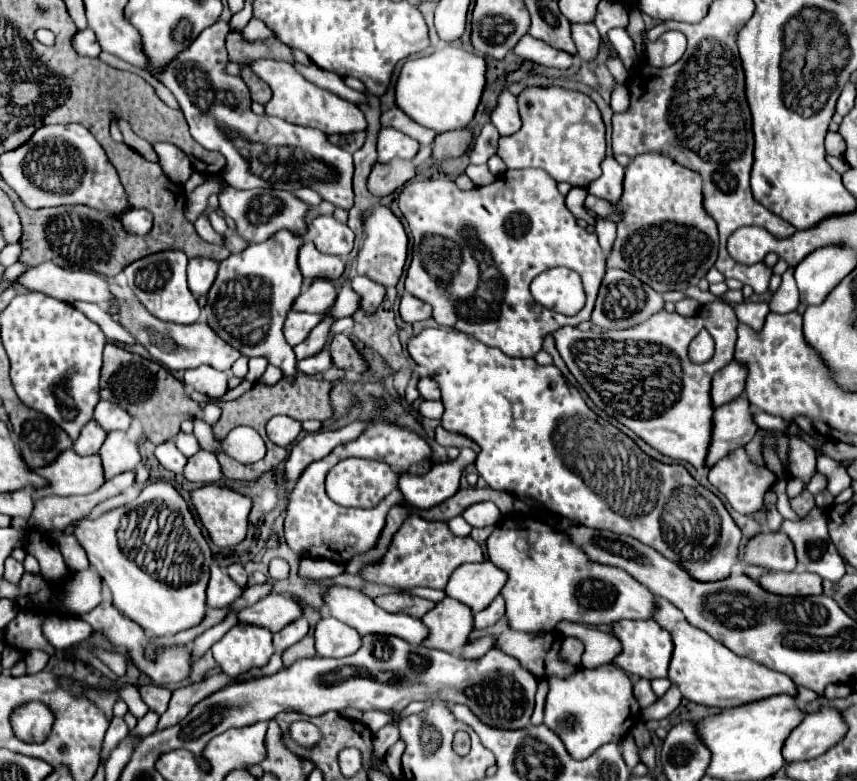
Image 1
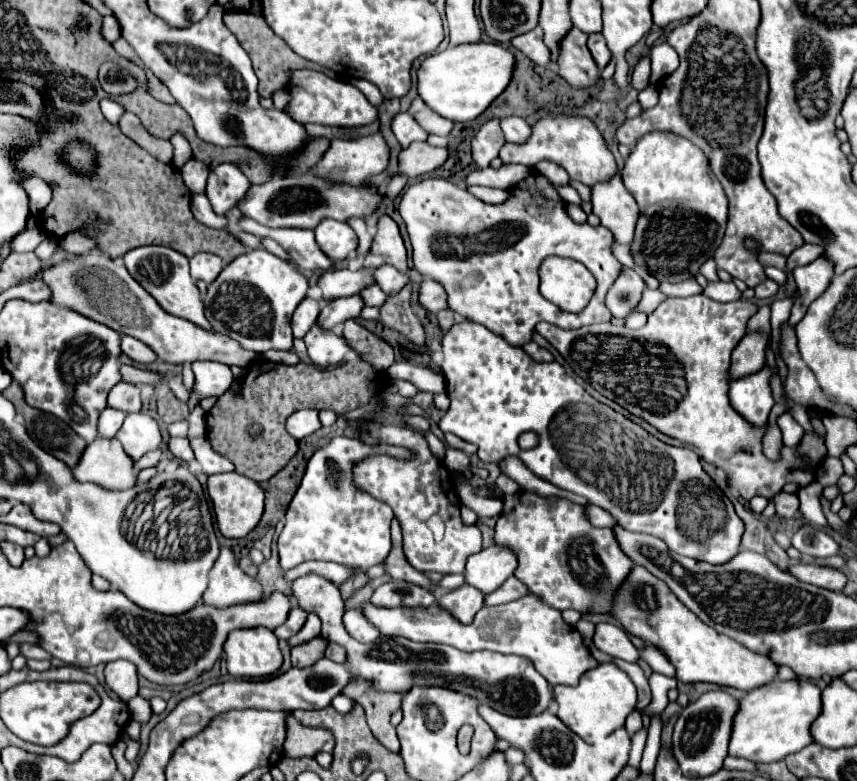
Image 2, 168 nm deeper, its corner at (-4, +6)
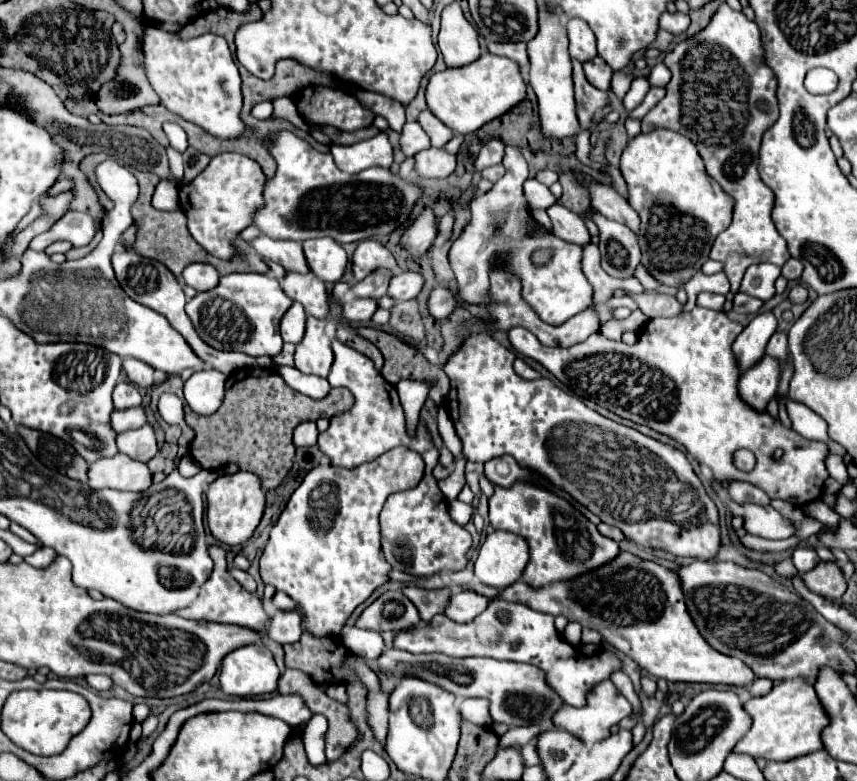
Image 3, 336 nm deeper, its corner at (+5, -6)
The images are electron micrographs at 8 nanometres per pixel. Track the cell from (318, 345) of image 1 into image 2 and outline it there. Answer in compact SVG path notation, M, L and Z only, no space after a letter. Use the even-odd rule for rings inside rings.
M348 296L348 298L332 300L332 302L322 306L316 326L320 326L322 330L332 330L334 326L346 322L348 318L358 318L362 308L364 308L364 302L360 296Z

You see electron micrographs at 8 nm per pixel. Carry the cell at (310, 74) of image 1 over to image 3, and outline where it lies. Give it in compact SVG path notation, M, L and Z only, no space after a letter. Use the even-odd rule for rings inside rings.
M407 122L401 134L401 148L405 152L405 156L415 156L419 150L429 148L431 142L427 138L427 134L421 130L419 122Z

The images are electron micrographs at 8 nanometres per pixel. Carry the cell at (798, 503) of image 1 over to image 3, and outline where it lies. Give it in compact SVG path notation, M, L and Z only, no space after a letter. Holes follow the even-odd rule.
M731 482L727 484L727 490L729 490L729 496L735 500L735 502L753 502L753 504L761 504L761 506L767 506L769 504L769 496L757 488L757 486L751 486L749 482Z

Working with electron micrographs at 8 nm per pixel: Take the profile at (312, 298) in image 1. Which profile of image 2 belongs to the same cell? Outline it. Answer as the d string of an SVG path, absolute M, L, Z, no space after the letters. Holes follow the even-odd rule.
M328 270L318 278L318 288L322 290L322 302L358 294L368 284L374 284L370 270L356 270L356 272Z

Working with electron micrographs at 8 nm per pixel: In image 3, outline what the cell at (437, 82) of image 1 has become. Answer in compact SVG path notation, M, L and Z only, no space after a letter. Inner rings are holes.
M483 52L475 62L459 68L447 68L431 74L427 84L429 110L451 130L459 134L471 134L487 122L501 118L527 96L527 84L521 76L521 68L515 60Z

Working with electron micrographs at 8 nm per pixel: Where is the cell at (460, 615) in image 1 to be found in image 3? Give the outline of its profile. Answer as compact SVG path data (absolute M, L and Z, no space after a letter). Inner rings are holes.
M461 590L451 596L445 616L449 616L455 622L471 622L471 618L479 616L487 606L489 606L489 598L473 590Z

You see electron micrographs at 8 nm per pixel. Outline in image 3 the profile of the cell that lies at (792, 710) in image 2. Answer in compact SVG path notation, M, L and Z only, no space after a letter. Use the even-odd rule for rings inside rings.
M803 678L777 682L773 690L761 698L749 698L745 710L753 716L753 726L735 746L735 752L751 754L753 758L765 758L767 762L793 760L823 748L821 732L829 724L829 716L817 698L811 684Z

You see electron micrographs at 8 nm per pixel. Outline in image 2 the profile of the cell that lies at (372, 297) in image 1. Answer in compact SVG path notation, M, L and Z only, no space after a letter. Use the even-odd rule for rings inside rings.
M380 266L380 268L376 268L374 272L374 278L376 278L376 284L384 290L384 294L396 294L396 292L400 292L400 288L404 286L404 284L408 284L408 276L406 274L402 274L402 272L398 272L394 266Z

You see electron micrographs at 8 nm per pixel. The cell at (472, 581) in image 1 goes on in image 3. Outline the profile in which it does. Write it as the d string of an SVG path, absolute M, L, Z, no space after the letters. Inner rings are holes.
M495 530L481 546L475 562L475 576L485 584L507 588L521 578L527 562L527 542L517 534Z

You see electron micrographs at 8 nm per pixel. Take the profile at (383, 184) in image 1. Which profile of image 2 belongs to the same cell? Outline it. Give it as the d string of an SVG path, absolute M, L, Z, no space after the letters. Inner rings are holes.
M414 142L398 156L398 174L406 178L418 178L444 164L448 148L436 148L428 142Z

